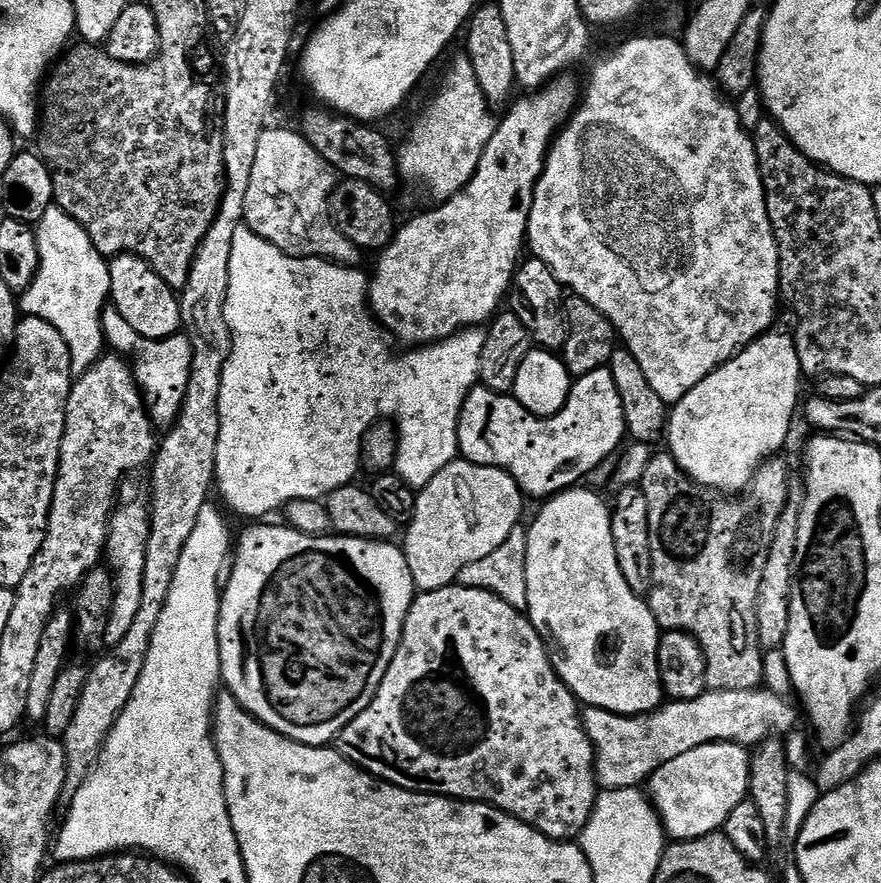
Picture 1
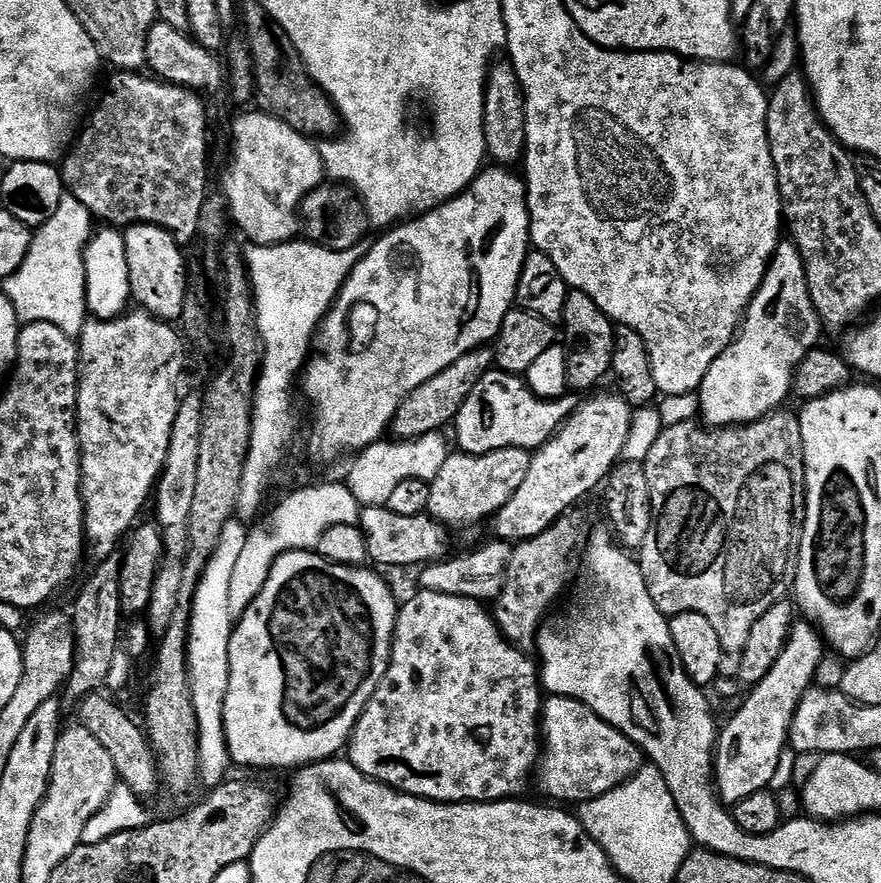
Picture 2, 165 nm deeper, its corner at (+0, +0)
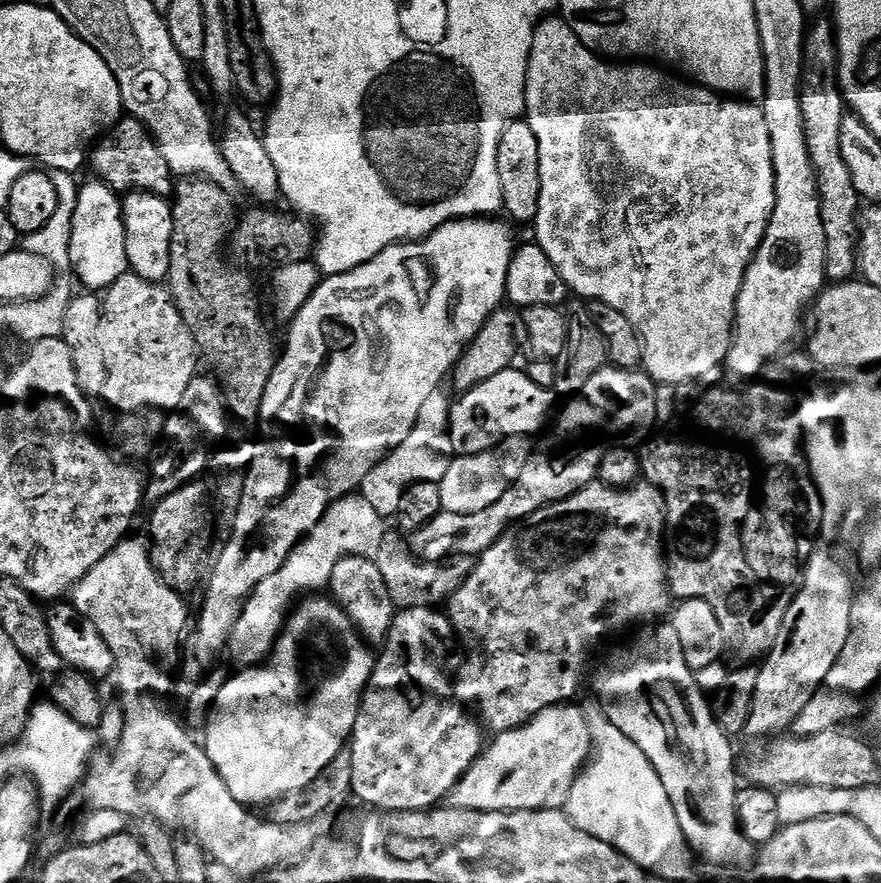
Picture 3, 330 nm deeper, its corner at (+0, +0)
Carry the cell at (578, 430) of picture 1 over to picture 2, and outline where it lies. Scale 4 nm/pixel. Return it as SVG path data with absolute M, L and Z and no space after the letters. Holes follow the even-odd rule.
M493 370L474 386L474 394L466 398L466 406L454 421L456 440L470 456L485 456L503 448L541 448L576 411L575 395L565 394L559 400L544 400L528 389L527 379L511 372Z

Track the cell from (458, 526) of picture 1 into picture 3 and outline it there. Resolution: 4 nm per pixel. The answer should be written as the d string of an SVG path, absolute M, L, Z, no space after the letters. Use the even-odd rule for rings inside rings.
M511 436L488 452L473 456L456 456L450 470L438 483L442 490L442 506L450 514L478 514L488 506L494 506L512 483L522 474L530 455L529 441L522 436Z

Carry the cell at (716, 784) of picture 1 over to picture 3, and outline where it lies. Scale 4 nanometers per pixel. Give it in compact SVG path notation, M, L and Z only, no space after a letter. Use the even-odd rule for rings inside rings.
M816 552L807 557L804 581L798 594L782 618L782 630L774 646L759 665L758 690L754 690L752 713L747 735L752 738L776 738L787 733L798 714L806 710L806 702L824 687L826 674L834 670L846 638L850 638L850 614L854 603L852 576L836 556Z

